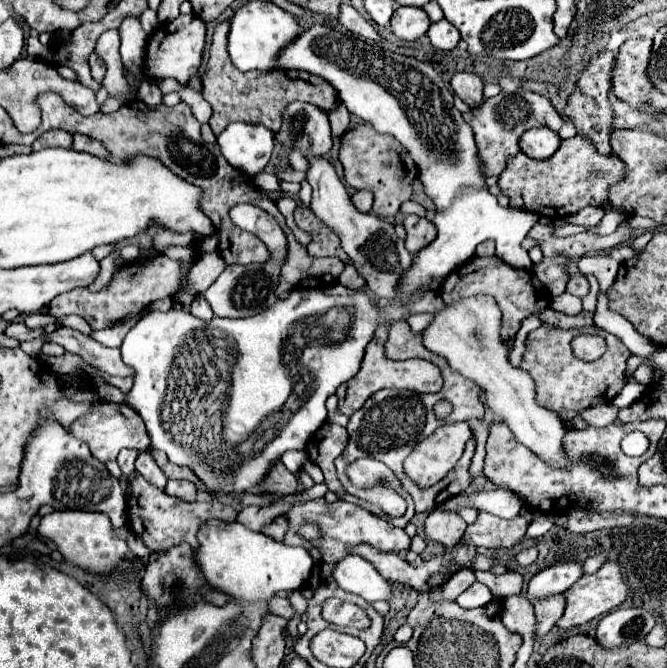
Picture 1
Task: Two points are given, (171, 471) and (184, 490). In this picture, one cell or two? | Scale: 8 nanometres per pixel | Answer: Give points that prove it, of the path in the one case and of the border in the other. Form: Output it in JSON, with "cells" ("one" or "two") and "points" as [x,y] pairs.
{"cells":"two","points":[[167,480],[175,479],[193,481],[195,483],[195,488],[199,489],[200,494]]}

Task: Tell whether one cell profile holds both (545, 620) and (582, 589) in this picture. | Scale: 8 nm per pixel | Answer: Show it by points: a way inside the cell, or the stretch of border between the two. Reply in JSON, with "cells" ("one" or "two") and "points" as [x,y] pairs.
{"cells":"two","points":[[556,626],[556,623],[562,618],[562,615],[564,614],[566,608],[565,593]]}

